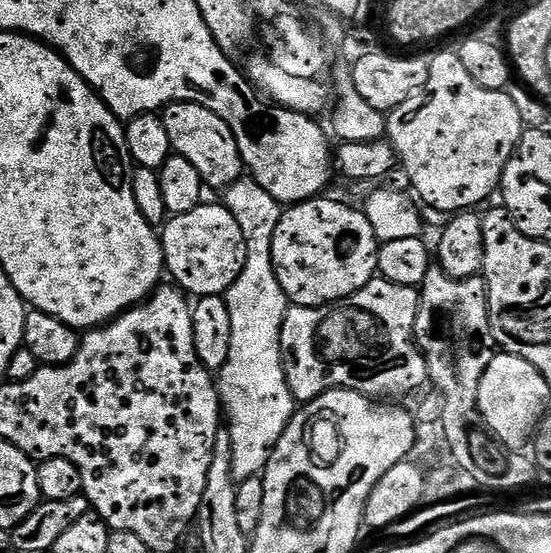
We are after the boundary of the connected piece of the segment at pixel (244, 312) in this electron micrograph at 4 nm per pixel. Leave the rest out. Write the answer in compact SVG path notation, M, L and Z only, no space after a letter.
M251 177L239 179L234 185L223 188L222 195L222 206L234 213L234 221L238 221L238 229L242 229L246 241L246 265L242 273L238 273L238 281L234 281L234 285L230 285L226 292L230 309L230 357L226 357L226 365L218 373L220 402L226 416L226 430L232 446L232 472L237 480L241 480L263 472L298 404L290 393L280 352L282 321L290 304L278 281L276 266L272 260L274 229L278 229L282 205L274 197L270 197L270 193L266 193L266 189L262 189L262 185L258 185L258 181Z

